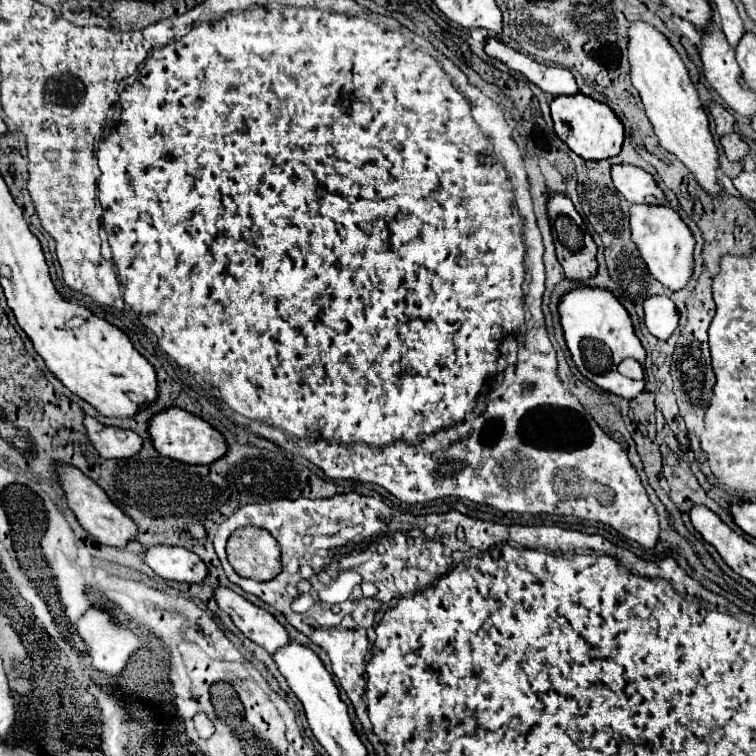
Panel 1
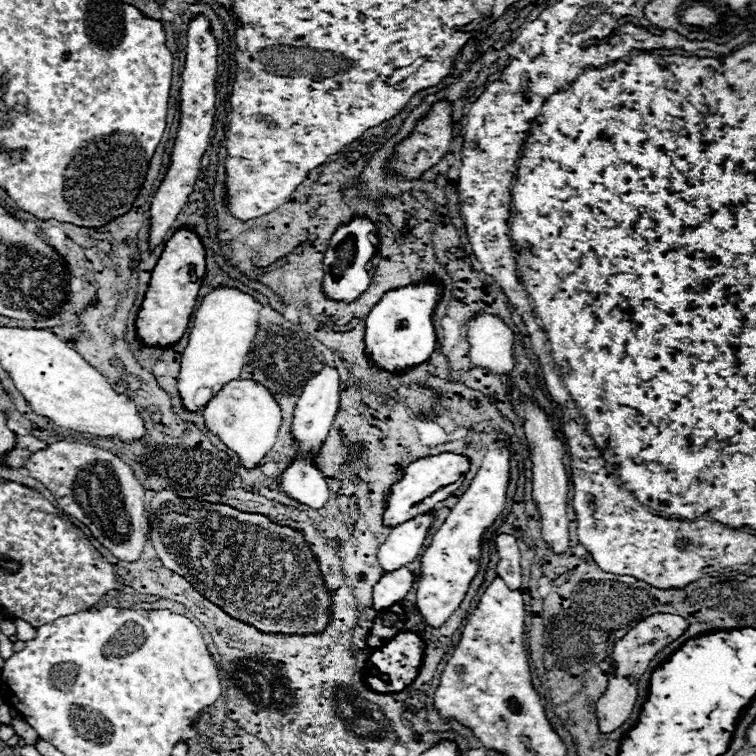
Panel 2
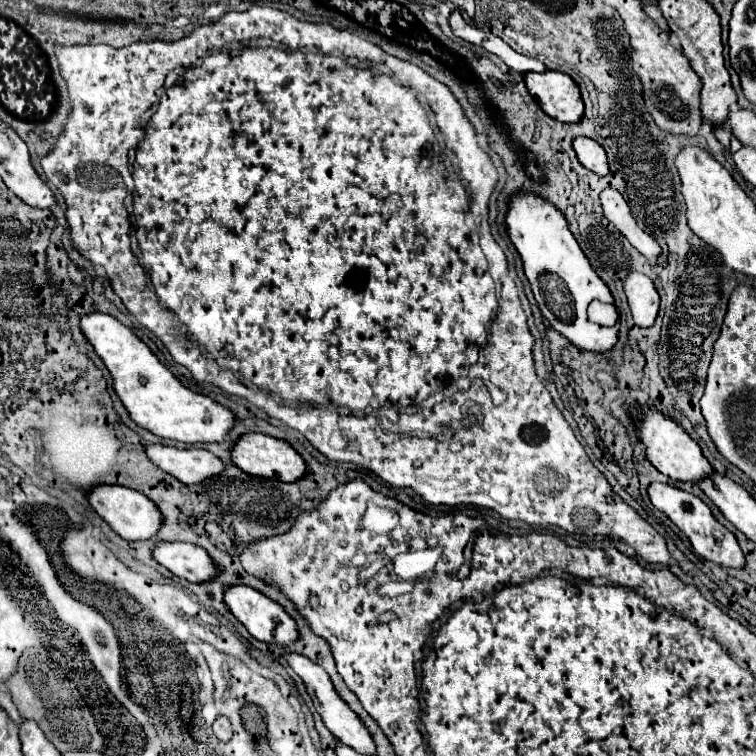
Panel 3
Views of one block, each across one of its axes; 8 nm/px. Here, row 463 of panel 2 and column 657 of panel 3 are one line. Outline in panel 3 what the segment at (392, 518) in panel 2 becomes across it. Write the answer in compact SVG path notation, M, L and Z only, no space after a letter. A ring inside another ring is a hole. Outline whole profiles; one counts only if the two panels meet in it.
M656 410L642 412L636 418L638 418L636 426L638 426L640 440L646 446L646 456L662 474L666 474L672 480L680 480L680 482L698 482L698 480L702 480L702 476L710 476L712 466L702 456L700 446L674 420L666 418L664 414L660 414Z

